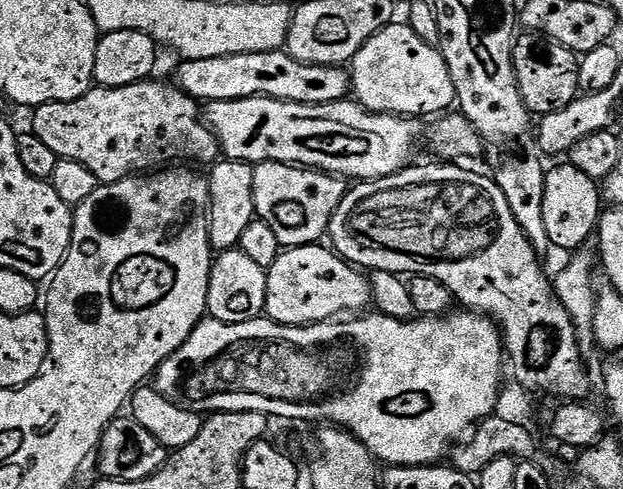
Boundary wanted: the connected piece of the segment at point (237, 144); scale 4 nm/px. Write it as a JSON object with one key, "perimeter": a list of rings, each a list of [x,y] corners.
{"perimeter":[[[237,98],[209,103],[204,110],[204,121],[218,137],[221,153],[229,161],[288,162],[346,180],[399,174],[413,159],[410,157],[418,138],[418,126],[414,123],[417,121],[413,117],[374,114],[354,100],[317,106],[307,102],[281,102],[275,98]]]}

